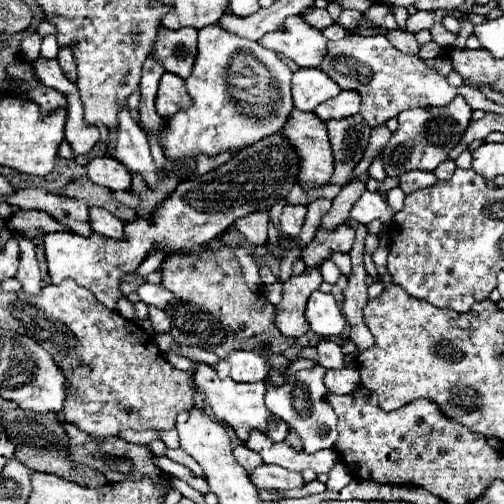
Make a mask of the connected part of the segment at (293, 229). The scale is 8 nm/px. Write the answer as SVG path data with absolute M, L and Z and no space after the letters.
M287 204L283 208L283 214L281 214L281 230L291 236L291 238L297 238L301 234L301 228L303 228L303 220L305 220L305 214L307 214L307 206L291 206Z

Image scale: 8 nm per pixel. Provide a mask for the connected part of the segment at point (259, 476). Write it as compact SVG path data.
M263 464L259 470L249 472L249 478L251 478L251 482L255 482L255 486L259 490L271 490L271 488L287 490L287 488L305 486L305 480L303 480L301 472L291 472L291 470L285 470L281 466Z

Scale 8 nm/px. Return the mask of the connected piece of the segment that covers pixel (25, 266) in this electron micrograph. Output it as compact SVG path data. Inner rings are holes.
M19 238L21 246L21 264L15 274L15 278L23 284L23 290L27 294L39 294L41 292L41 272L35 258L35 246L27 238Z

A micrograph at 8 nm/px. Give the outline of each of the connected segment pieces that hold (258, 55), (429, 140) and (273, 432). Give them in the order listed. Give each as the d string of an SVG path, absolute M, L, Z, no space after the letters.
M219 24L201 28L193 72L185 80L193 104L165 120L165 156L175 164L185 164L187 158L195 158L199 154L213 158L223 152L237 152L259 142L261 138L281 132L291 116L291 110L295 108L291 98L291 76L291 68L277 56L277 52L263 48L259 42L229 34Z
M455 96L447 106L441 108L413 108L397 116L397 130L389 144L381 152L385 172L389 176L401 176L409 170L435 170L437 164L449 158L449 152L459 144L467 126L471 124L471 106L463 96Z
M273 416L273 420L269 422L269 430L267 432L269 432L267 436L269 436L271 442L281 442L281 440L285 440L289 428L287 428L287 424L281 418L275 418Z

